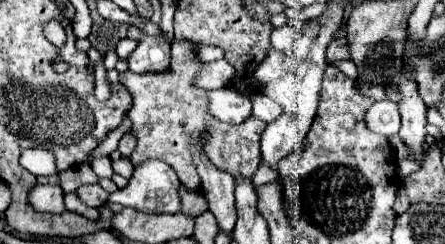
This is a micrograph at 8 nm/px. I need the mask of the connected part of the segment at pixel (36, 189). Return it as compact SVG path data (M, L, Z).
M35 184L27 196L31 198L31 206L35 206L37 212L43 214L63 214L63 190L61 186L51 186L51 184Z

